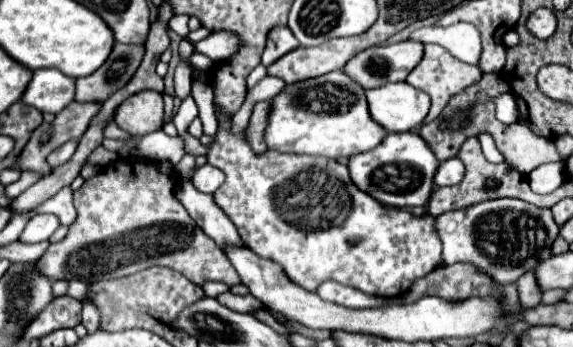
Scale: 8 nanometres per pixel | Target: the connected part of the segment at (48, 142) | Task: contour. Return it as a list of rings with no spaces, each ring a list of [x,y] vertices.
[[[72,101],[62,109],[52,123],[42,123],[30,137],[28,145],[22,151],[20,169],[50,173],[50,167],[44,163],[46,155],[70,139],[80,139],[88,129],[92,117],[98,113],[102,103],[80,103]]]

